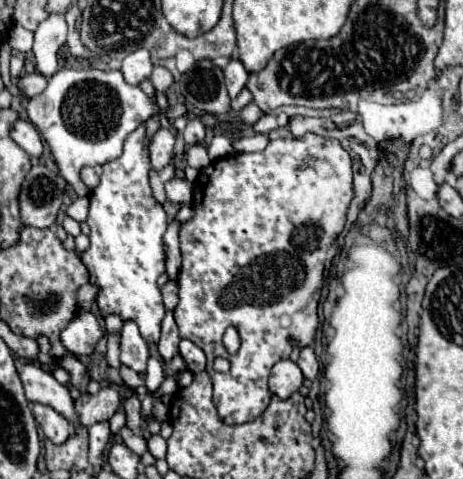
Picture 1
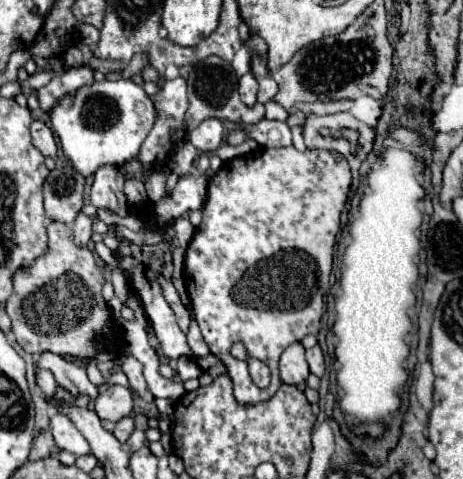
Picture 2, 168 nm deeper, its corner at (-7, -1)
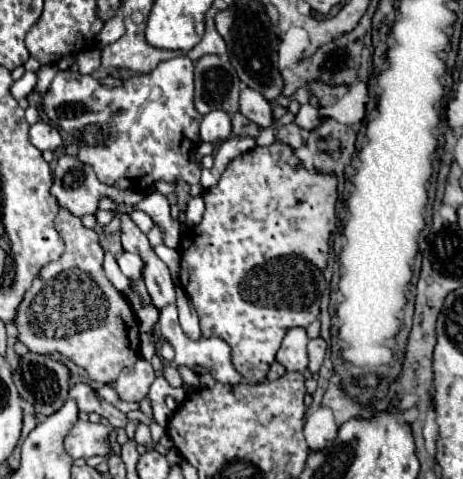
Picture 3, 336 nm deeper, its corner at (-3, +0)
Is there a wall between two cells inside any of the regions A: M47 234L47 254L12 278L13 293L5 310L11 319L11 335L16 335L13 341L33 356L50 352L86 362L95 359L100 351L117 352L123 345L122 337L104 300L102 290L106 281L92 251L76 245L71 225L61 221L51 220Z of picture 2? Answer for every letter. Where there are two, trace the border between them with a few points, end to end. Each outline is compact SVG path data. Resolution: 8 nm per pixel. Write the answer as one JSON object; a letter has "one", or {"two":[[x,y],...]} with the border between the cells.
{"A":"one"}

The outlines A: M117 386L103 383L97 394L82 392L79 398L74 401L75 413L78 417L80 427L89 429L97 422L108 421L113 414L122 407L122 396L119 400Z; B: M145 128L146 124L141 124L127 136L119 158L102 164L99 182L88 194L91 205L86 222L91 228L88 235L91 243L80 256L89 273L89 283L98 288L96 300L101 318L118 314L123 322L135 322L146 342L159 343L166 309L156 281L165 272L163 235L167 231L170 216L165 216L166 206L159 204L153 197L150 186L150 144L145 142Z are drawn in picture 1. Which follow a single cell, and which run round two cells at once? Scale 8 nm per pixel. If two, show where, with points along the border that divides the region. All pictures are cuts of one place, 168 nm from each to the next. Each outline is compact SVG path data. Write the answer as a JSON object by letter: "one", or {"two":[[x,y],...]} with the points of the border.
{"A":"one","B":"one"}

